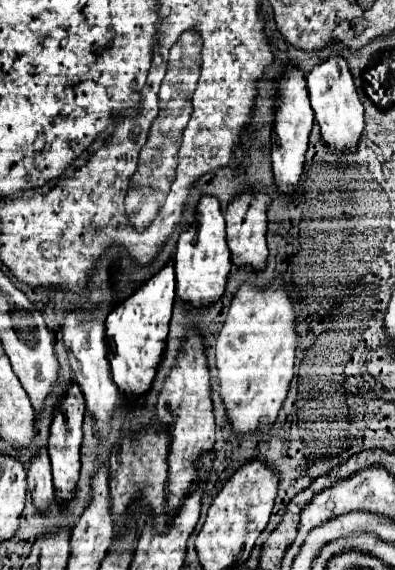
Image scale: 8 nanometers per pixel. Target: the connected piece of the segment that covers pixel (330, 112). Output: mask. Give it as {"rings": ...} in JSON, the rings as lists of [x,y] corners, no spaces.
{"rings":[[[330,55],[308,73],[308,93],[314,117],[320,125],[324,141],[334,151],[354,151],[364,129],[364,107],[354,85],[348,61],[342,55]]]}

